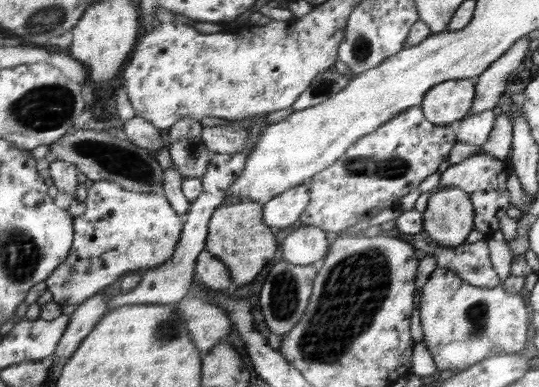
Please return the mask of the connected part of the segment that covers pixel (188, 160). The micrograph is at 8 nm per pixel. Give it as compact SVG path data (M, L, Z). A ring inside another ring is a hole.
M200 135L183 137L176 143L170 143L167 147L182 177L202 179L206 175L213 152L204 145Z

